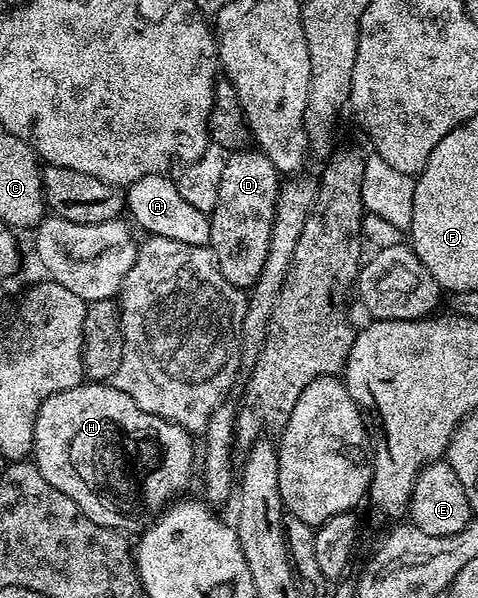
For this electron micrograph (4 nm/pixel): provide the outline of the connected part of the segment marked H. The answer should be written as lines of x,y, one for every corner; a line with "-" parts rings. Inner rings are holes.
82,382
76,384
71,390
54,392
53,395
45,400
35,420
31,456
38,470
43,474
43,478
47,478
47,482
51,482
51,486
55,486
55,490
63,490
63,494
67,494
67,498
71,498
71,502
75,502
75,506
79,506
79,510
83,510
83,514
87,514
87,518
91,518
91,522
99,522
103,526
116,528
126,534
132,534
132,532
140,534
166,508
170,507
184,493
181,491
188,486
189,479
193,476
193,440
194,437
186,428
181,428
177,424
173,424
170,420
164,420
155,414
147,414
147,410
135,406
135,402
131,397
123,394
112,383

